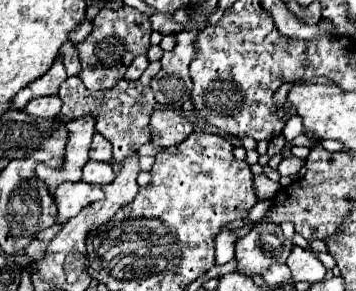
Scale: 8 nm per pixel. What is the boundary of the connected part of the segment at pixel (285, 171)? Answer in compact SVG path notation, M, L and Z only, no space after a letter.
M285 157L285 159L279 163L277 169L279 169L279 175L281 175L281 177L285 177L285 175L295 177L301 167L303 167L303 161L301 161L301 159L297 159L297 157Z

